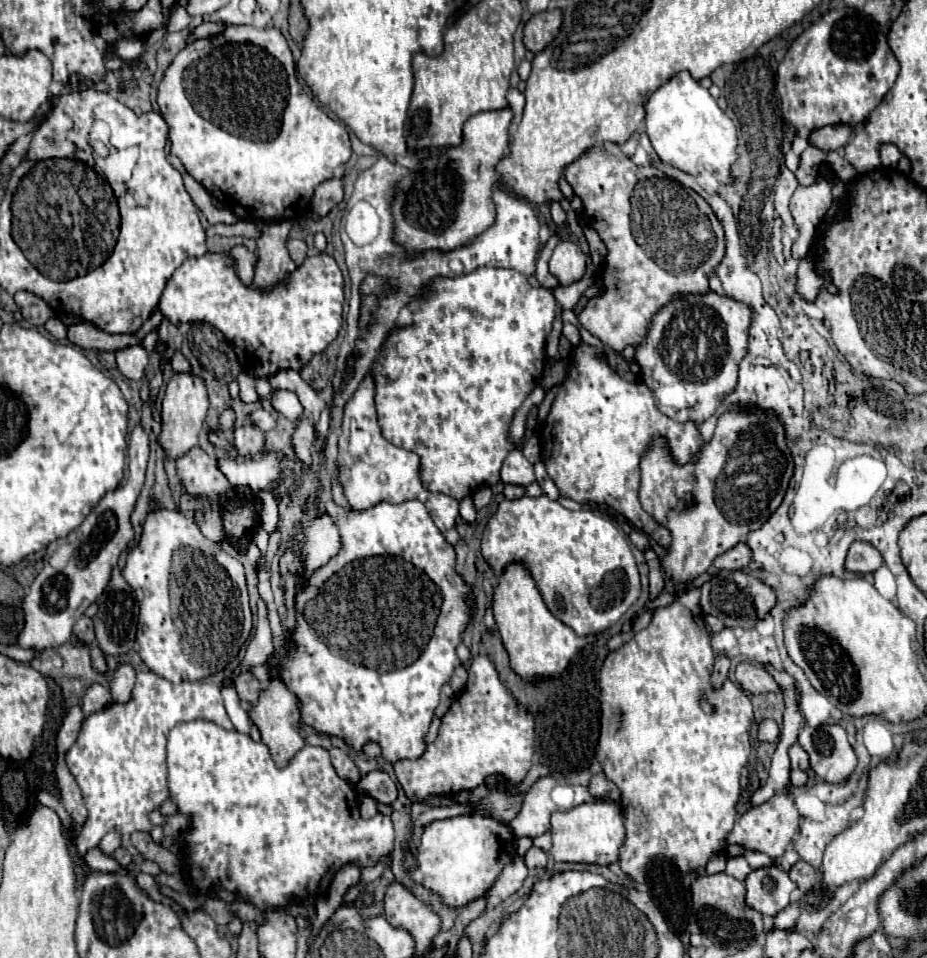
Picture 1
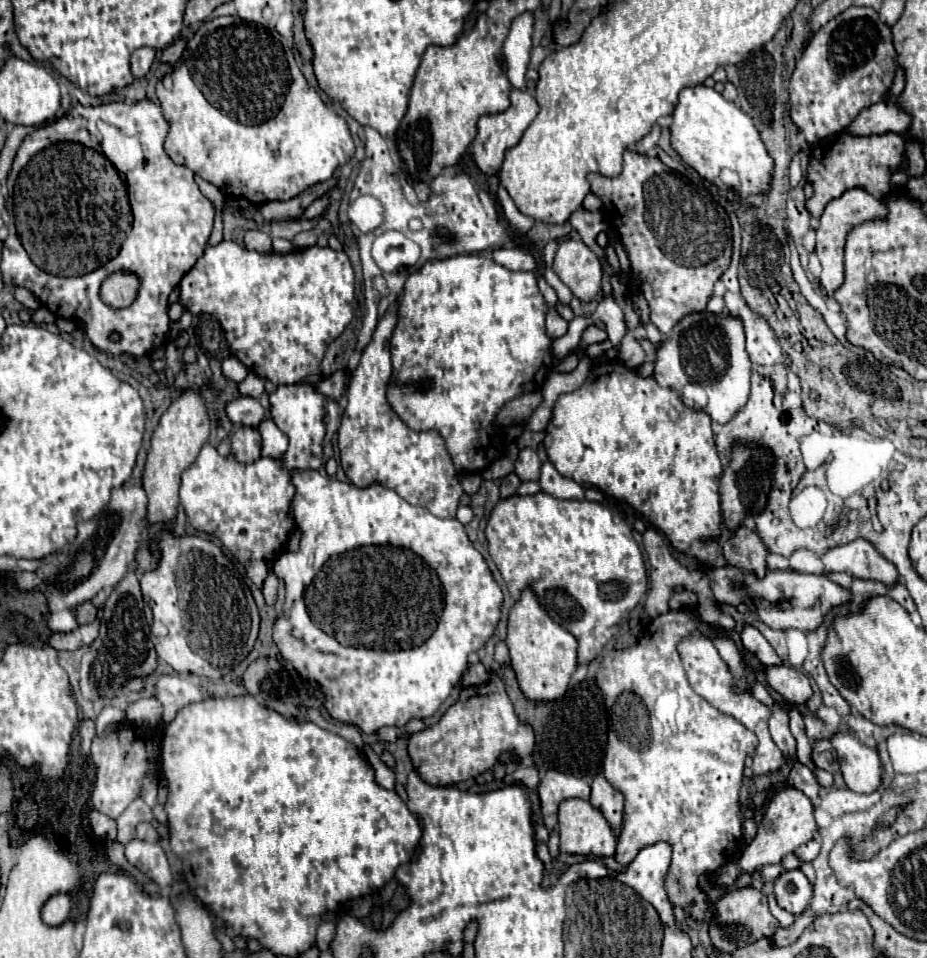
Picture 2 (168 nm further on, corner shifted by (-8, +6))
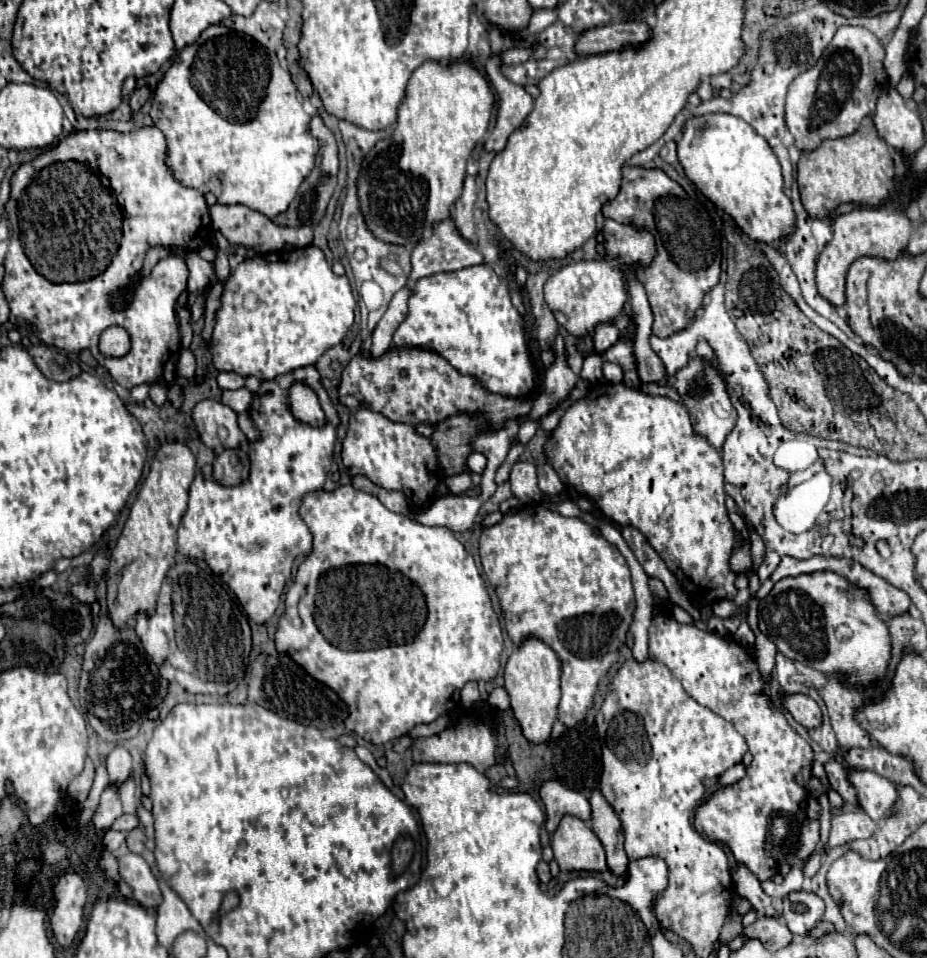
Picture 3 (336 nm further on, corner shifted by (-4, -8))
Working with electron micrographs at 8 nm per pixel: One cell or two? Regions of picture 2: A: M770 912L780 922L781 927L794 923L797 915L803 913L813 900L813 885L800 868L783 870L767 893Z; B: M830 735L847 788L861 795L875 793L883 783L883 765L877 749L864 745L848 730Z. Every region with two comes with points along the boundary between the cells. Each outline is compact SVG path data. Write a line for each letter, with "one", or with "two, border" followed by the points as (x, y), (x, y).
A: two, border (771, 890), (776, 901), (795, 916)
B: one

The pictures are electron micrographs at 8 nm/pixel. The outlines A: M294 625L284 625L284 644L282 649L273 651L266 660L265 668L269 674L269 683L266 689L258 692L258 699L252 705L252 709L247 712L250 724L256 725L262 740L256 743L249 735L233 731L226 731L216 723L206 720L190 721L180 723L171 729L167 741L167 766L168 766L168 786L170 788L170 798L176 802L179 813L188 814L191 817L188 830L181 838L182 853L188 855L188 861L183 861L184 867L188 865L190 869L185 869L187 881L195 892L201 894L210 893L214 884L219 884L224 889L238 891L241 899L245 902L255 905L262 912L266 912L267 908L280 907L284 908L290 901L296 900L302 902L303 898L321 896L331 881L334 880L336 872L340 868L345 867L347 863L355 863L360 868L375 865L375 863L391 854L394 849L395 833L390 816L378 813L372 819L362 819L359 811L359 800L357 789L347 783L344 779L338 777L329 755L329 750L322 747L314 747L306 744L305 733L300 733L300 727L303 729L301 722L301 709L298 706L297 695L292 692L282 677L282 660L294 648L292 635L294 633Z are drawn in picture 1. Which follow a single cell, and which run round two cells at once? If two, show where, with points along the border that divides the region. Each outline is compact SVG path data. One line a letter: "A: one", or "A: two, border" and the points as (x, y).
A: two, border (260, 742), (267, 748), (271, 759), (277, 766), (285, 765), (306, 745)

